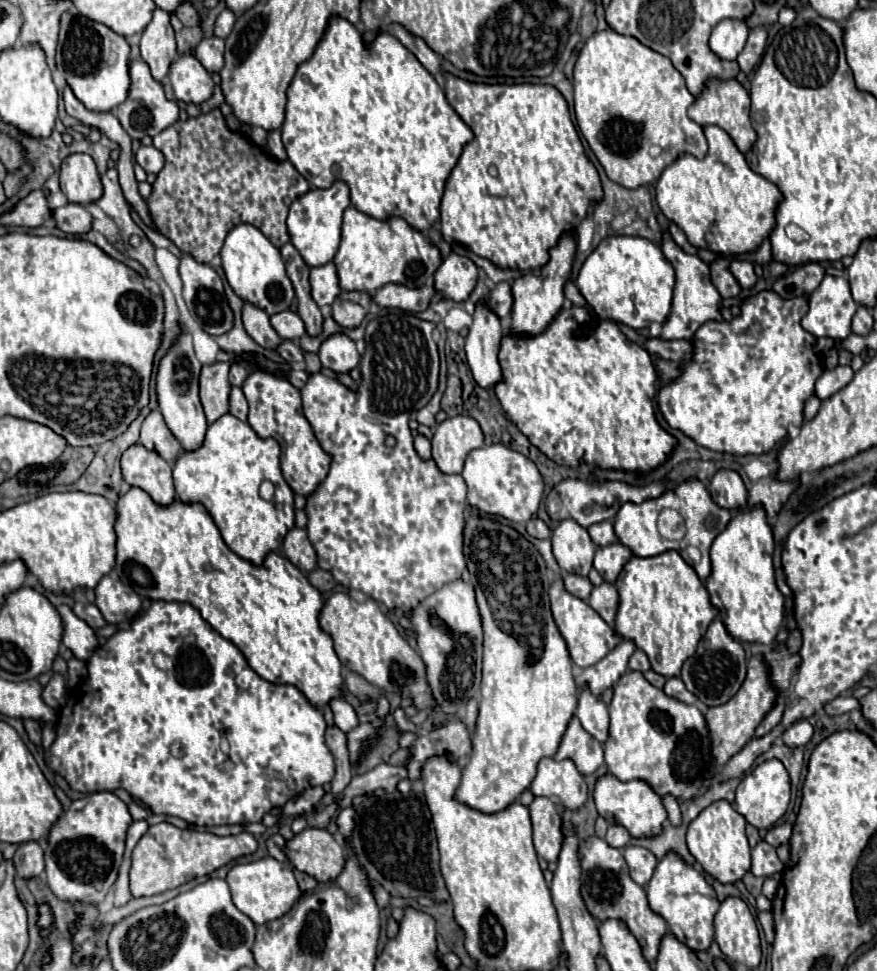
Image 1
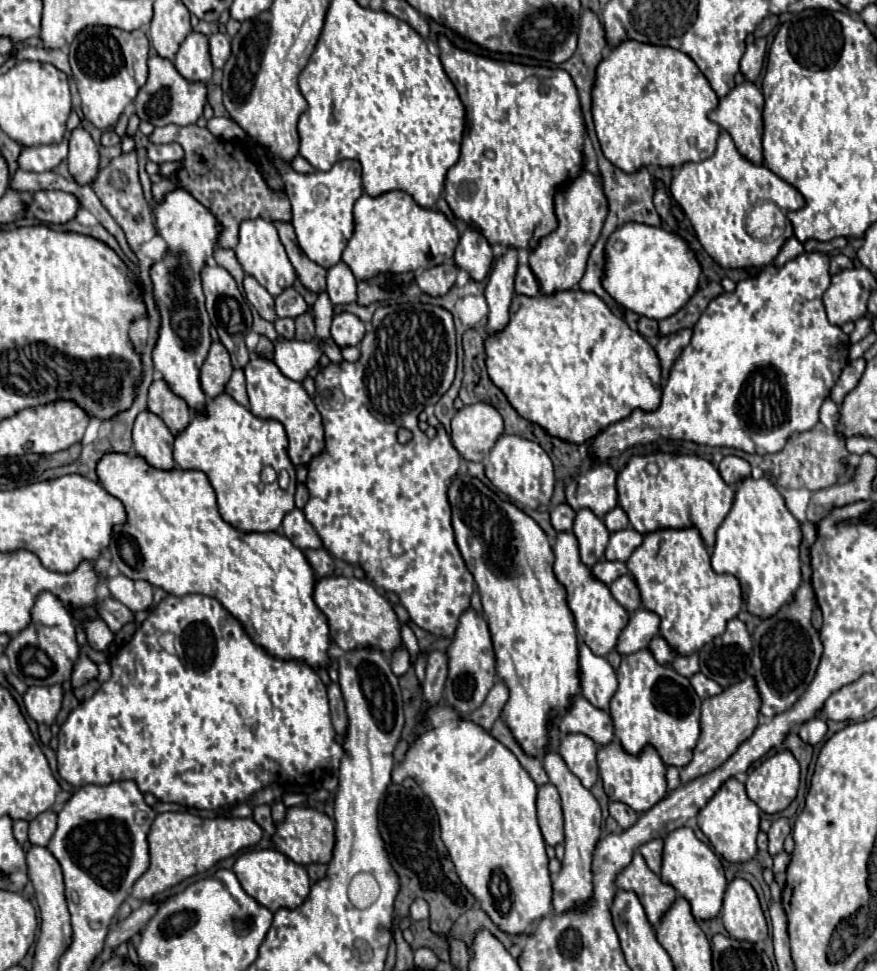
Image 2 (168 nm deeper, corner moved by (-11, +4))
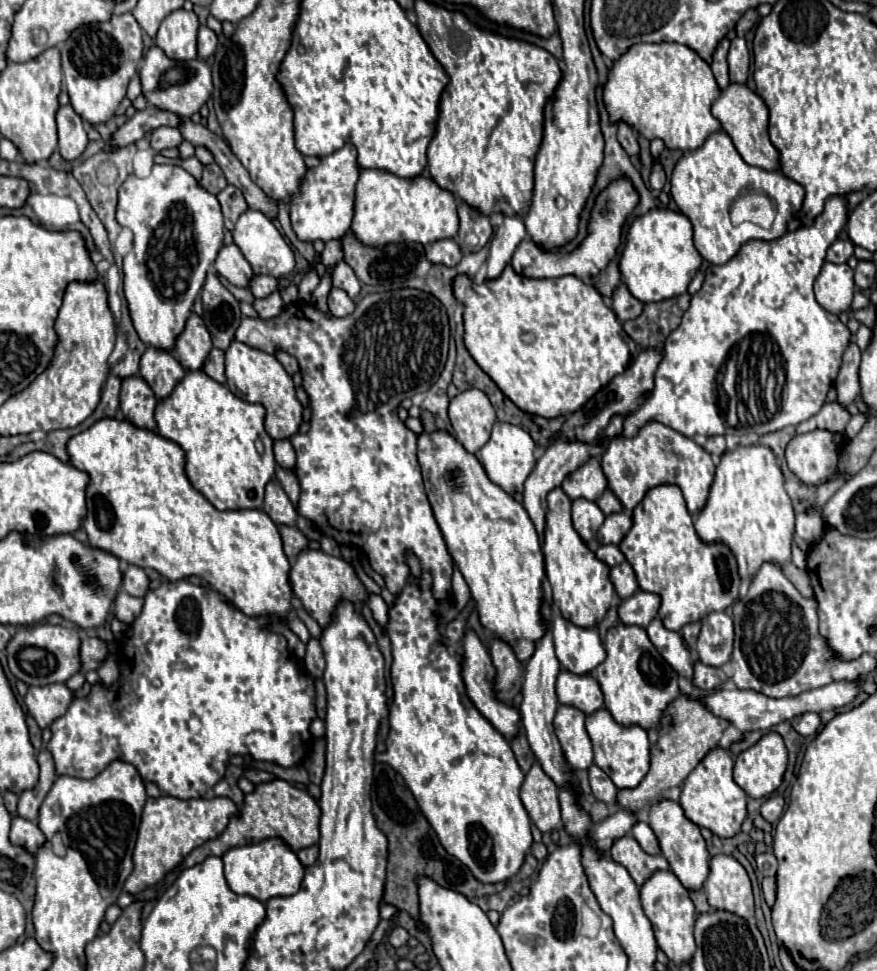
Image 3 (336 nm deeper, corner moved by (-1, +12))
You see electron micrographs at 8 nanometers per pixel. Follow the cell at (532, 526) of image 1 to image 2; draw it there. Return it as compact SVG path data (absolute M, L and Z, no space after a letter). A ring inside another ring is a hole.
M555 508L551 512L551 526L557 532L569 532L569 534L557 534L557 542L555 542L555 576L557 580L563 584L565 592L567 592L567 604L575 616L575 626L577 626L577 634L579 638L591 648L593 654L597 656L607 656L615 644L619 634L623 632L623 628L629 624L629 614L625 612L623 606L619 606L619 602L611 596L607 586L601 586L601 582L597 582L591 574L589 568L579 560L579 550L577 550L577 538L571 532L575 520L575 510L569 508Z

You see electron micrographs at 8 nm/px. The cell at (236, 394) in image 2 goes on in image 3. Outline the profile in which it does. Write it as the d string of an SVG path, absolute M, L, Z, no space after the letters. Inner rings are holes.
M211 348L203 362L203 370L217 382L225 384L225 352L219 348Z

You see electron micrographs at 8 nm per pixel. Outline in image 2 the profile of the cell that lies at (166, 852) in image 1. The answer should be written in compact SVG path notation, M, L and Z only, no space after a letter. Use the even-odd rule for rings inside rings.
M165 812L159 814L147 836L151 864L147 872L135 882L131 896L137 900L149 900L177 884L185 878L209 870L215 862L237 854L239 850L257 844L263 830L253 818L211 818L203 820L189 812Z

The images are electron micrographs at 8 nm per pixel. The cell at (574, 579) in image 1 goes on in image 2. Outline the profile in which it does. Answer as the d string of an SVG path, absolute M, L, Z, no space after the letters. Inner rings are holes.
M603 560L603 562L597 562L591 568L591 572L593 572L593 576L599 582L603 582L603 584L609 586L613 580L617 580L623 574L627 574L627 566L623 562L607 562L607 560Z

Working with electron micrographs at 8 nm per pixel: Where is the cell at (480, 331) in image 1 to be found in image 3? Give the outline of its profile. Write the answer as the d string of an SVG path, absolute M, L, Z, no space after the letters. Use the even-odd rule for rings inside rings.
M521 214L505 216L503 226L497 228L497 232L491 238L489 248L489 264L487 264L487 278L497 278L503 268L509 264L517 244L527 238L527 230L523 224Z

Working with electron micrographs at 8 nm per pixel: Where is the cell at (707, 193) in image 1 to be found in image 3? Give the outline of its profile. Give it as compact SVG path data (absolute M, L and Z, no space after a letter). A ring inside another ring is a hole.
M725 132L711 134L701 148L687 152L673 170L671 196L677 202L679 210L687 214L693 224L693 242L695 242L697 252L711 264L729 262L735 256L735 250L739 250L739 246L747 240L769 238L769 232L755 224L739 224L739 226L731 224L729 208L735 196L739 196L741 192L763 192L775 202L777 218L771 226L771 238L783 236L787 232L789 220L793 218L795 212L801 210L801 204L805 198L803 186L787 178L783 172L779 170L767 172L763 168L749 166L739 156L731 138Z

